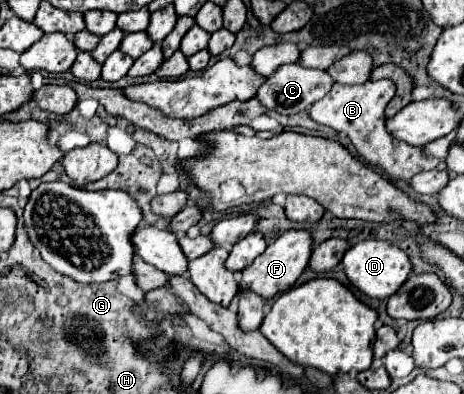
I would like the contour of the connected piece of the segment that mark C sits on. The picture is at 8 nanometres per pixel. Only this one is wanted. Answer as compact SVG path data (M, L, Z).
M287 63L285 67L279 67L277 73L273 73L267 83L257 91L257 97L261 103L281 115L295 115L299 111L309 111L315 101L325 97L333 87L333 77L327 71L321 69L307 69L301 63Z

